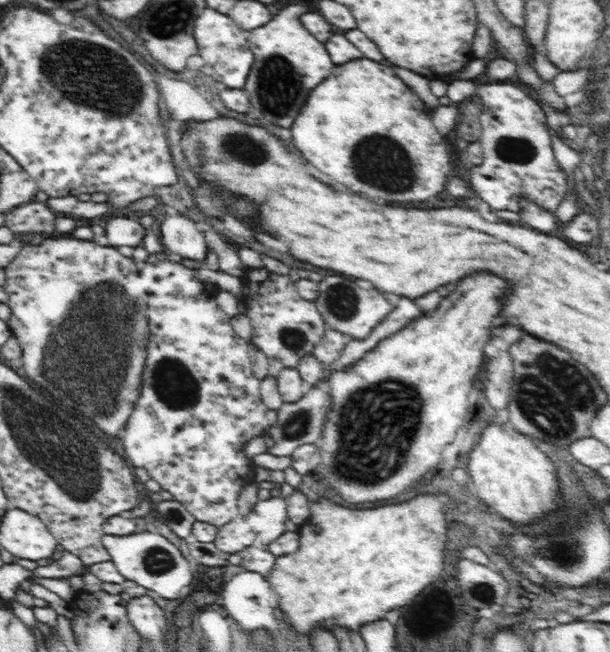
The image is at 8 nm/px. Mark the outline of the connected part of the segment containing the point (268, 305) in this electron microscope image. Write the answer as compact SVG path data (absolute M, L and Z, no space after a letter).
M246 270L243 279L250 289L243 301L247 307L245 315L253 326L251 341L266 353L269 374L275 377L283 368L296 368L302 357L313 354L326 330L315 302L304 300L288 276L278 276L268 270Z

